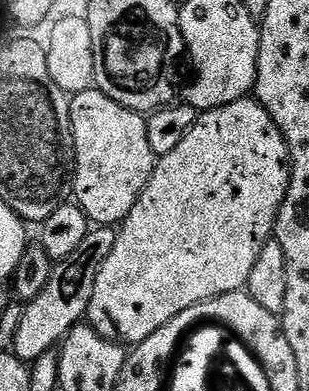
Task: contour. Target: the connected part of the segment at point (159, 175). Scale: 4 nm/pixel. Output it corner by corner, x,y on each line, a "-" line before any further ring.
253,96
241,97
236,103
205,110
192,127
192,131
188,131
188,135
184,135
184,140
172,151
168,151
168,155
157,158
154,174
148,179
144,191
136,199
126,220
121,222
120,228
117,230
116,243
112,247
112,251
108,251
108,259
104,259
104,263
96,275
92,303
86,312
89,324
93,325
100,336
109,341
133,347
139,345
144,339
148,339
148,335
156,335
156,331
160,331
160,327
164,327
164,323
176,319
176,315
180,315
180,311
188,311
188,307
196,307
196,303
211,301
220,295
245,290
248,275
252,275
252,266
256,264
256,259
260,259
260,251
264,251
264,247
273,238
274,224
278,218
280,207
284,203
284,195
288,195
289,186
290,152
286,146
286,140
280,127
276,127
272,115
268,115
268,111
264,111
264,107
257,99

